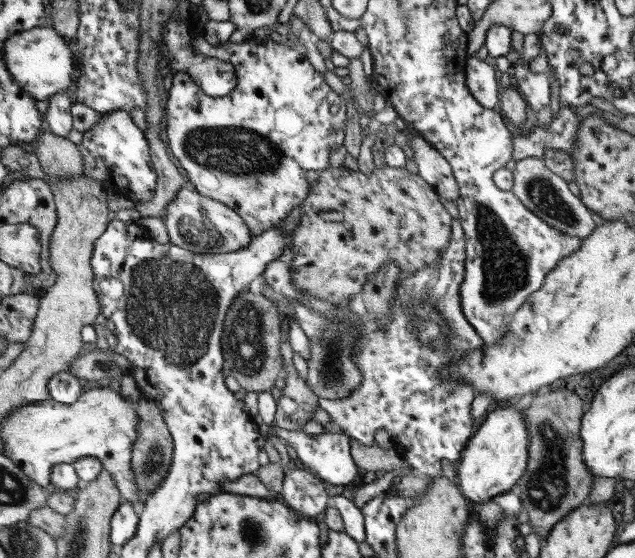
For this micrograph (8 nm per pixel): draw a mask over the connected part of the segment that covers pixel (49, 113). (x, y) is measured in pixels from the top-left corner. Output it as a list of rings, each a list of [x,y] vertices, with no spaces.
[[[62,91],[47,98],[46,111],[41,114],[44,129],[52,131],[56,136],[66,139],[68,131],[72,128],[70,91]]]

